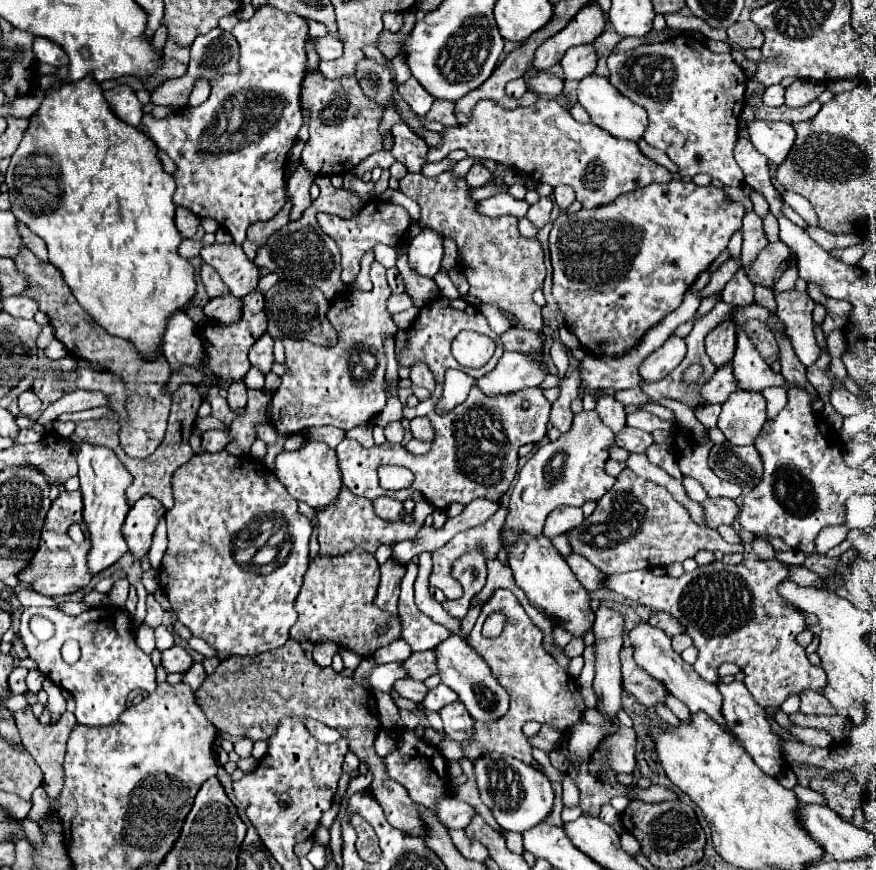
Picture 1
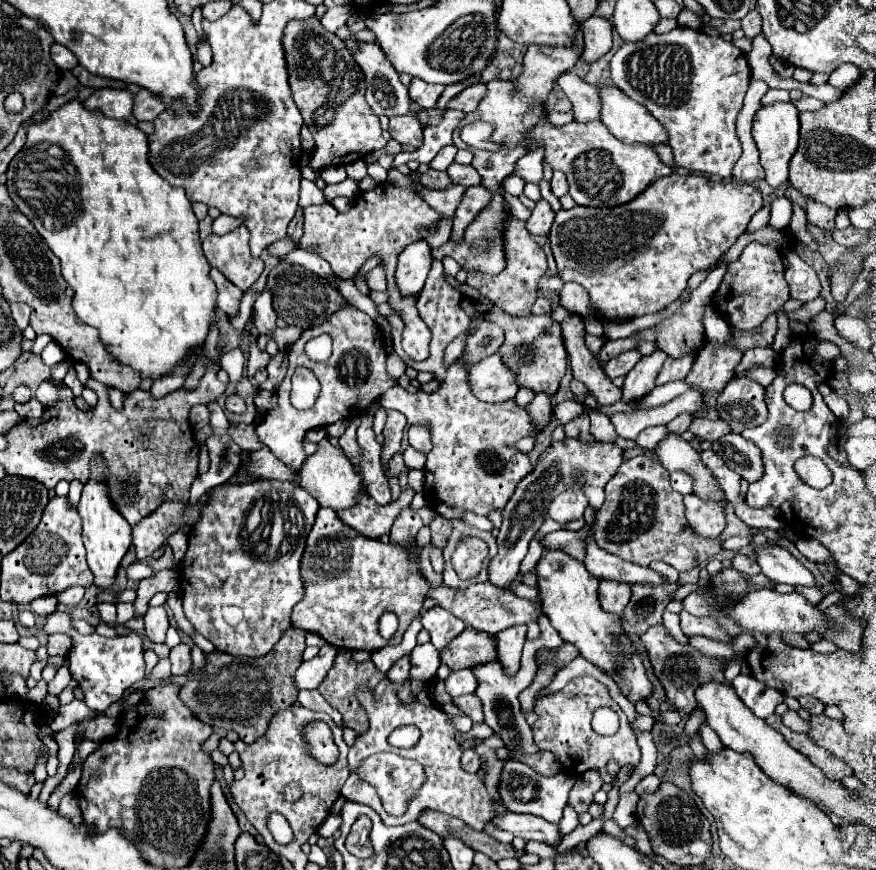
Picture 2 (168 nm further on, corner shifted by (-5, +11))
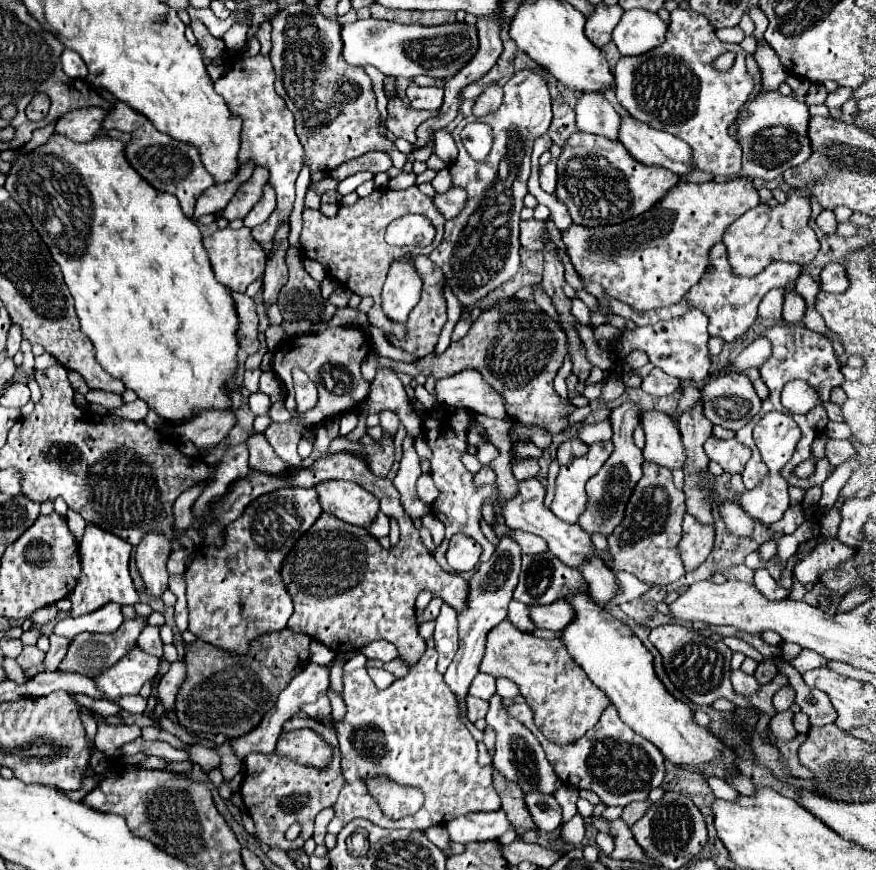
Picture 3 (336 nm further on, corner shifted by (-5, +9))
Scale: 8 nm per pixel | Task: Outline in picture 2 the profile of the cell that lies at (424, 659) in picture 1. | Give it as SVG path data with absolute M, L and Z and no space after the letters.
M468 626L462 634L450 640L444 650L440 650L440 660L450 670L462 670L470 668L472 664L496 660L496 648L490 642L490 634L478 632Z

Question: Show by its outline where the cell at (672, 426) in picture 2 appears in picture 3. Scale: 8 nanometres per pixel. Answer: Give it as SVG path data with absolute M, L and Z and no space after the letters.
M687 386L684 388L682 397L679 400L678 412L673 416L674 423L678 425L678 418L683 410L687 410L694 406L700 398L700 391L693 387Z

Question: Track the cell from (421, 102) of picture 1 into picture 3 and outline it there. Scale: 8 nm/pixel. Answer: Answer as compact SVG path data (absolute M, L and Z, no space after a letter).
M410 82L406 96L410 100L410 106L416 110L438 110L444 100L444 90L430 88L430 86L418 86Z

